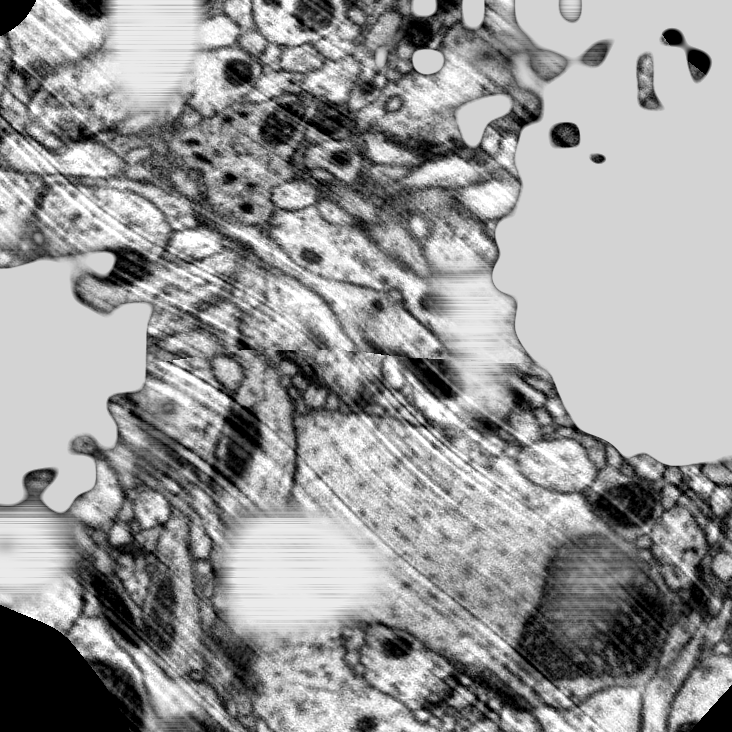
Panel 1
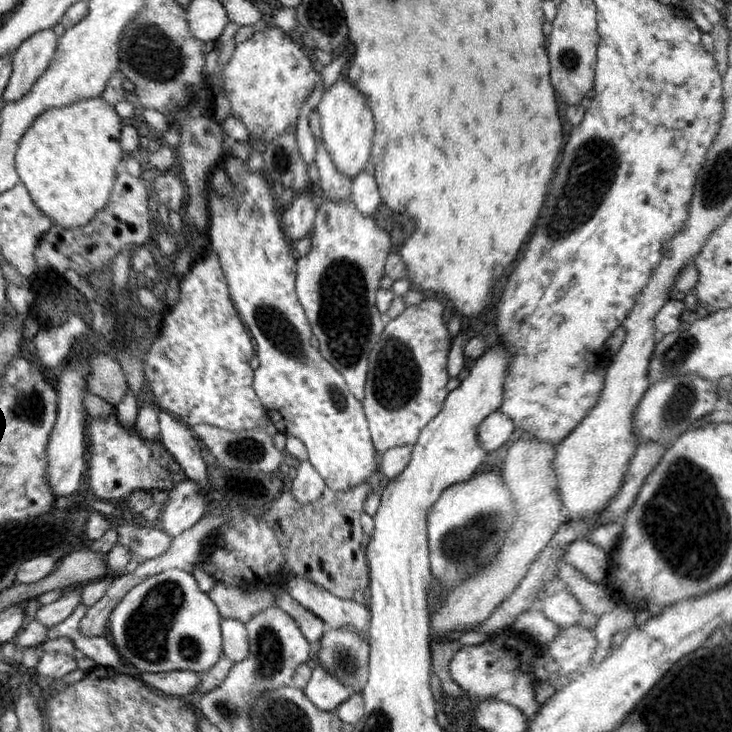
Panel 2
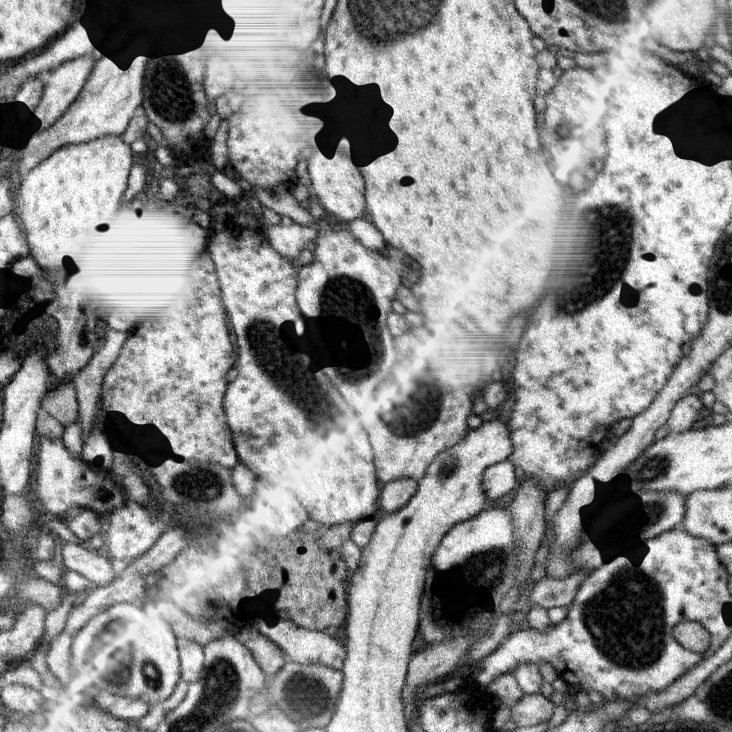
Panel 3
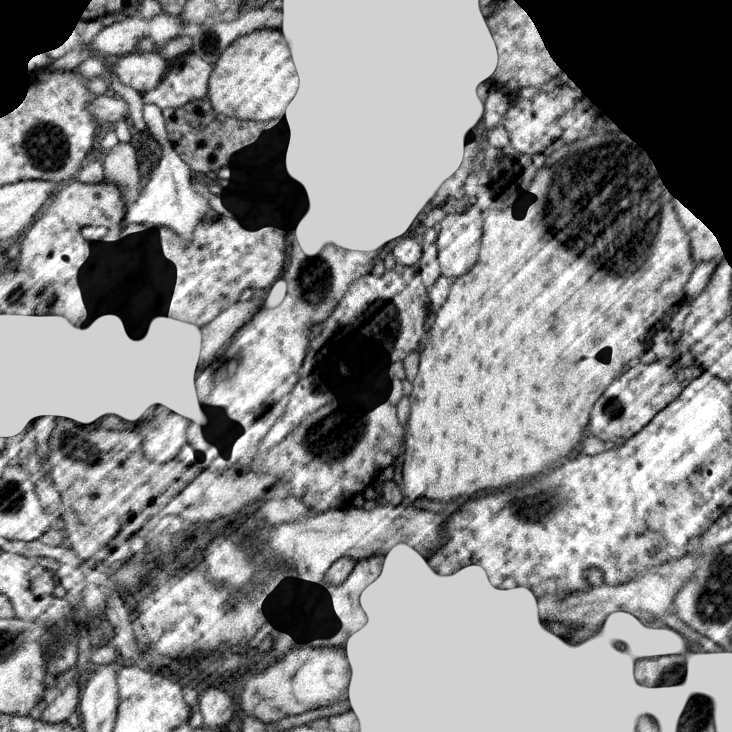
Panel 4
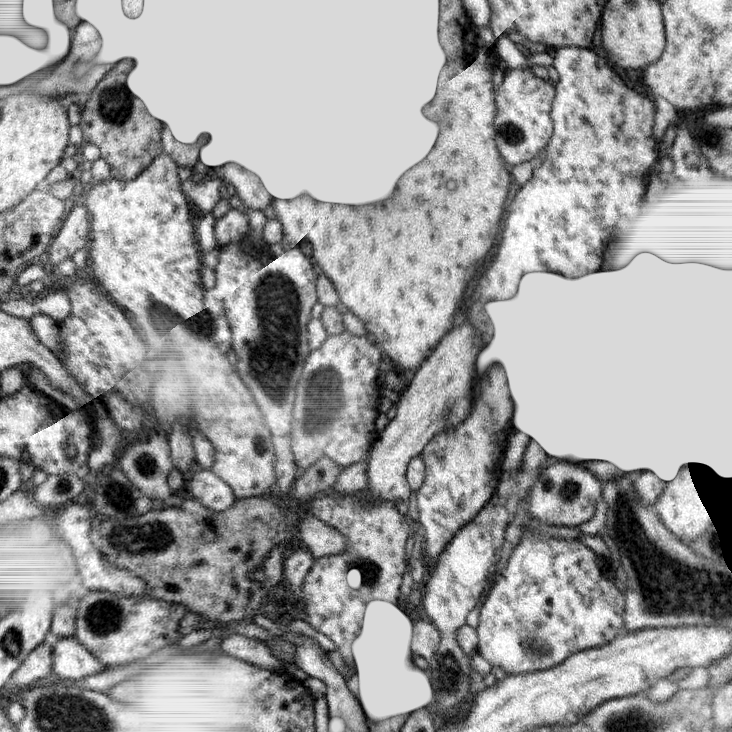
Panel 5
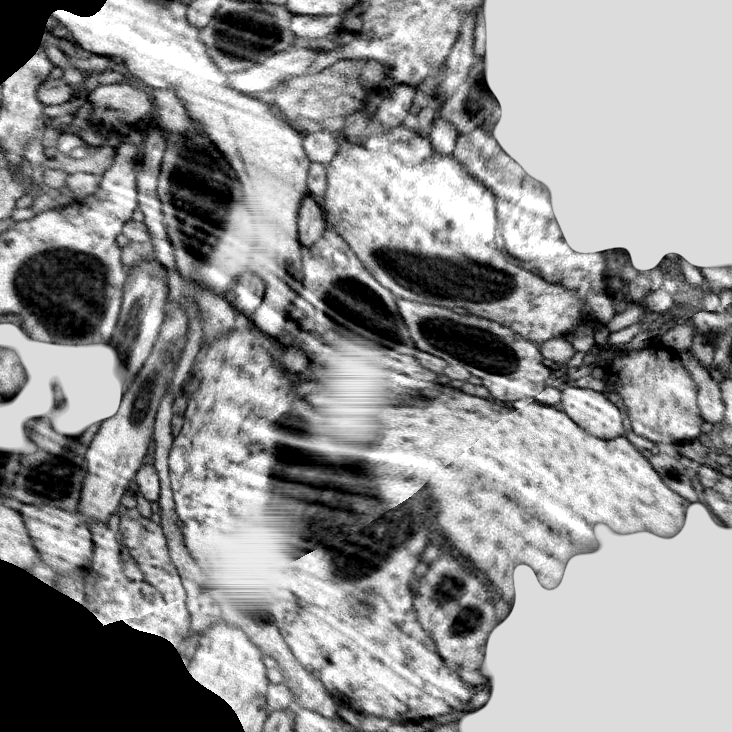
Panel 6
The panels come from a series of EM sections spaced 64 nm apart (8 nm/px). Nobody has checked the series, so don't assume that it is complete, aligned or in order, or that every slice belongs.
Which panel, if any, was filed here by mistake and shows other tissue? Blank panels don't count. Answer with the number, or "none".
none

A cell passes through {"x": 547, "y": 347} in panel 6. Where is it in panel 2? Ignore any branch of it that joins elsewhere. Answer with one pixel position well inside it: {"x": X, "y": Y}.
{"x": 300, "y": 220}

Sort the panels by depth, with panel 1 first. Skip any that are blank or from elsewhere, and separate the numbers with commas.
1, 5, 4, 2, 3, 6

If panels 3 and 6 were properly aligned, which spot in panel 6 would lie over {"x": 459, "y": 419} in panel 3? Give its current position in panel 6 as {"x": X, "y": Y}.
{"x": 313, "y": 324}

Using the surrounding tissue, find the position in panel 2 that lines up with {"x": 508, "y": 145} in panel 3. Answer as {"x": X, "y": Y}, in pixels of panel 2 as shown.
{"x": 520, "y": 75}

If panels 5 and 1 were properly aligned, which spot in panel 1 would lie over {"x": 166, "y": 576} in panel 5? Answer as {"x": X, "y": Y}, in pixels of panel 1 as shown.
{"x": 239, "y": 121}

